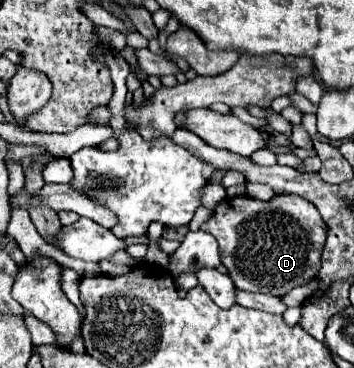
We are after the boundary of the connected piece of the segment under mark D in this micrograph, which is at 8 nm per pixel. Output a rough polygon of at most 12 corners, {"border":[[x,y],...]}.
{"border":[[299,195],[223,199],[201,231],[241,291],[321,269],[327,223]]}

